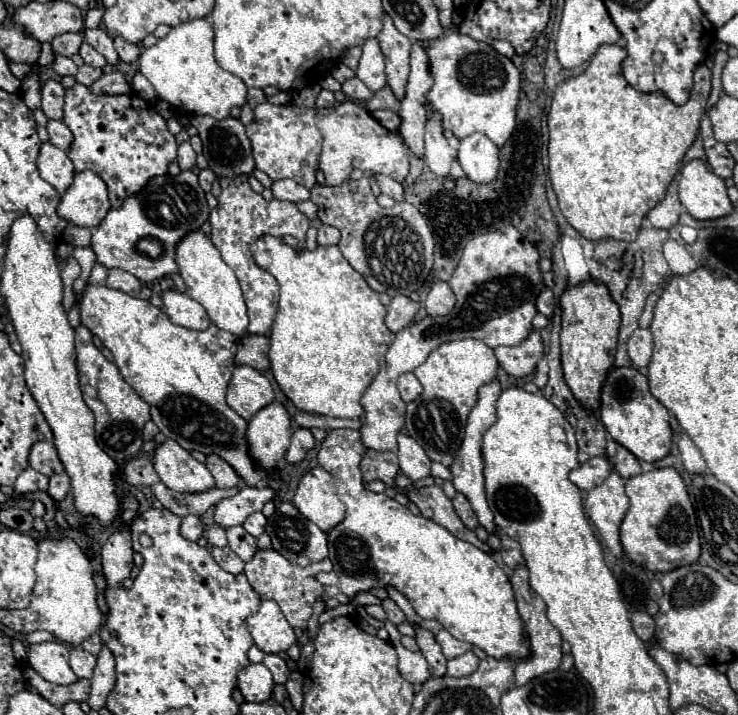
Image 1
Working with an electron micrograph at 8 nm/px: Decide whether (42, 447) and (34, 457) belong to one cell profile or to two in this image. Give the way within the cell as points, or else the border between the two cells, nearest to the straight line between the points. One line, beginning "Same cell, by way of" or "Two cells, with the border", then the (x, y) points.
Same cell, by way of (35, 454)

